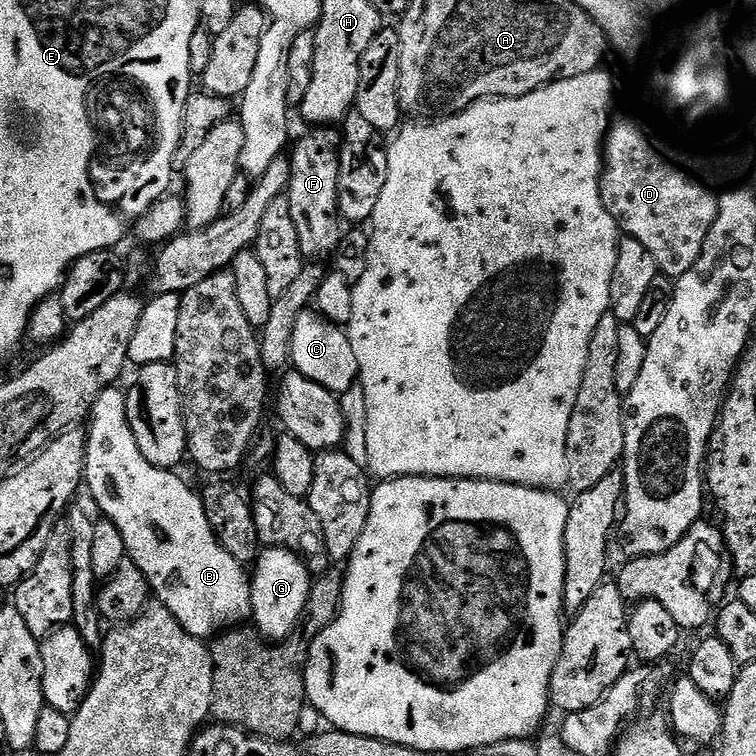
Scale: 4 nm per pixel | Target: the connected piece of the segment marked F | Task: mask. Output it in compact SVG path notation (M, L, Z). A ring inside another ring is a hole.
M316 126L290 148L290 159L292 169L290 170L290 182L286 189L288 205L290 206L290 218L294 218L294 230L298 230L298 246L300 253L309 261L316 262L319 256L331 257L335 253L338 242L342 235L342 221L338 210L338 166L340 165L340 141L341 137L336 136L331 127Z

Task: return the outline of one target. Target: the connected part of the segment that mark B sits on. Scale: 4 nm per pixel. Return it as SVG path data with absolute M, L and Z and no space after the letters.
M116 386L107 388L107 390L101 392L90 405L90 417L92 416L92 421L86 424L88 449L86 450L86 462L84 463L84 484L86 485L86 492L88 488L89 494L96 499L97 506L104 511L101 513L103 513L110 522L114 522L118 534L122 534L122 542L126 542L127 559L134 561L138 566L138 570L142 570L142 574L146 574L146 582L148 583L151 595L155 597L159 603L163 604L166 610L170 610L170 614L174 614L174 618L178 618L180 625L182 625L189 634L201 638L212 638L225 630L231 630L243 625L252 615L252 581L249 573L246 571L245 565L239 564L234 558L230 558L230 554L226 554L226 550L218 542L218 538L206 518L206 510L204 509L204 501L201 493L199 491L195 492L182 477L175 476L178 475L175 471L166 468L155 468L150 462L146 462L146 458L142 458L142 450L138 450L138 444L134 442L134 434L130 430L129 422L126 418L125 393L121 391L121 389L119 392L118 389L119 387Z

